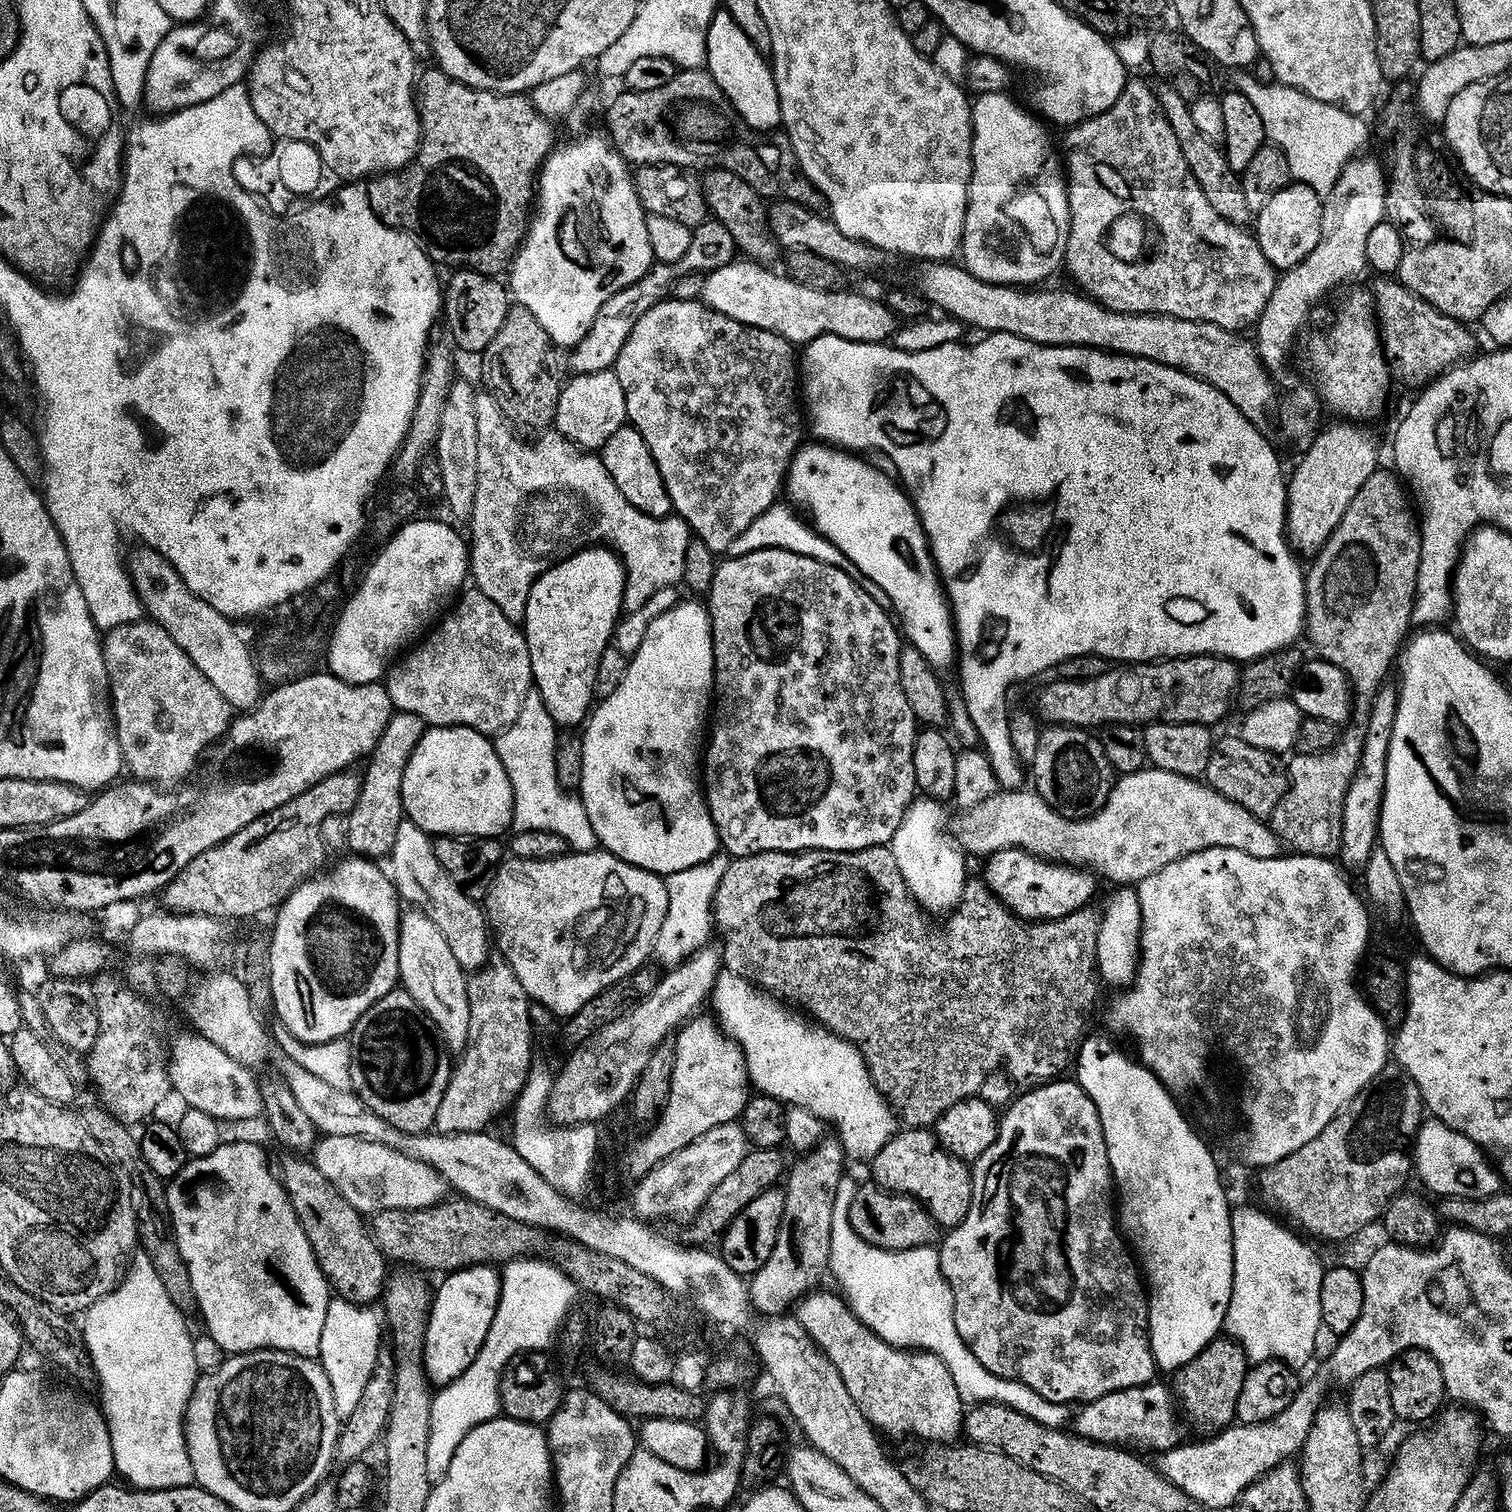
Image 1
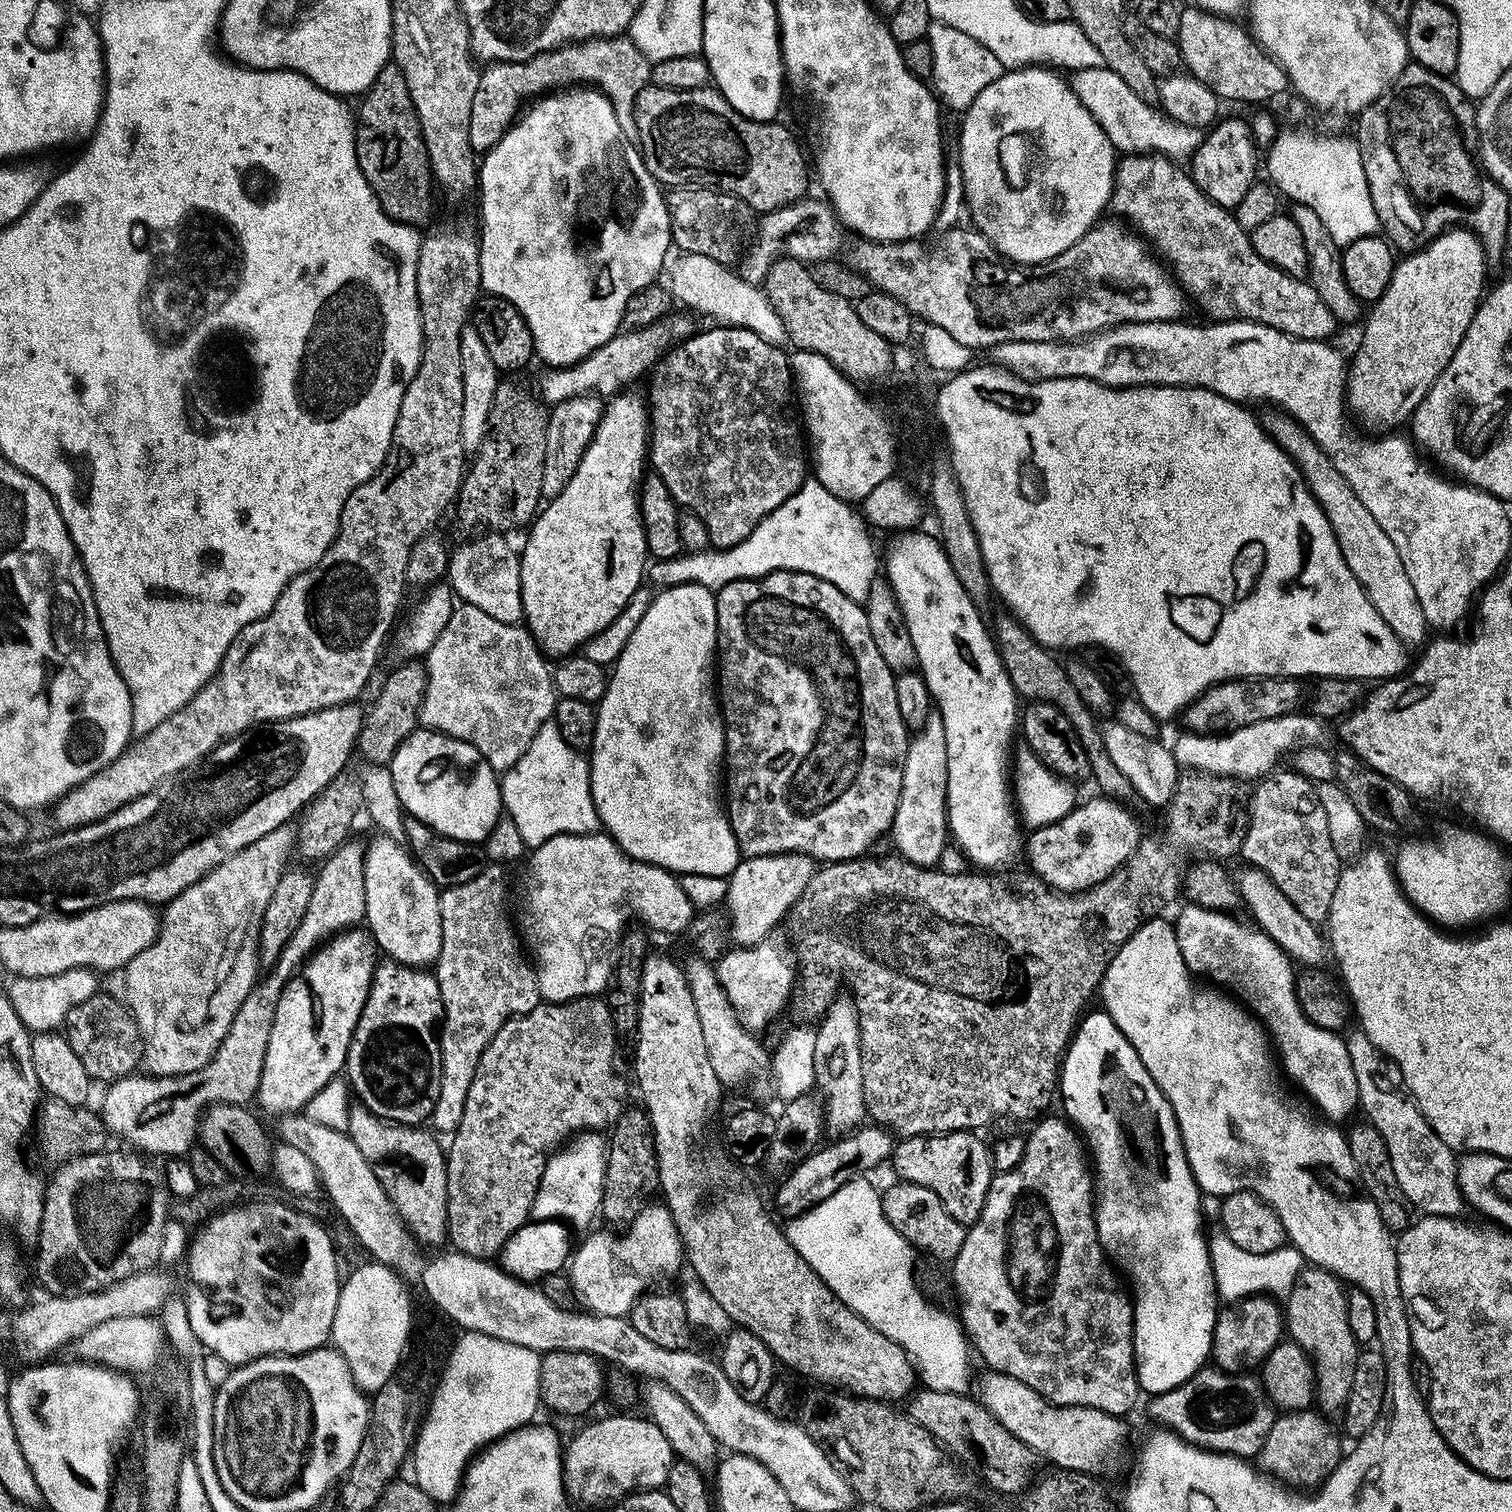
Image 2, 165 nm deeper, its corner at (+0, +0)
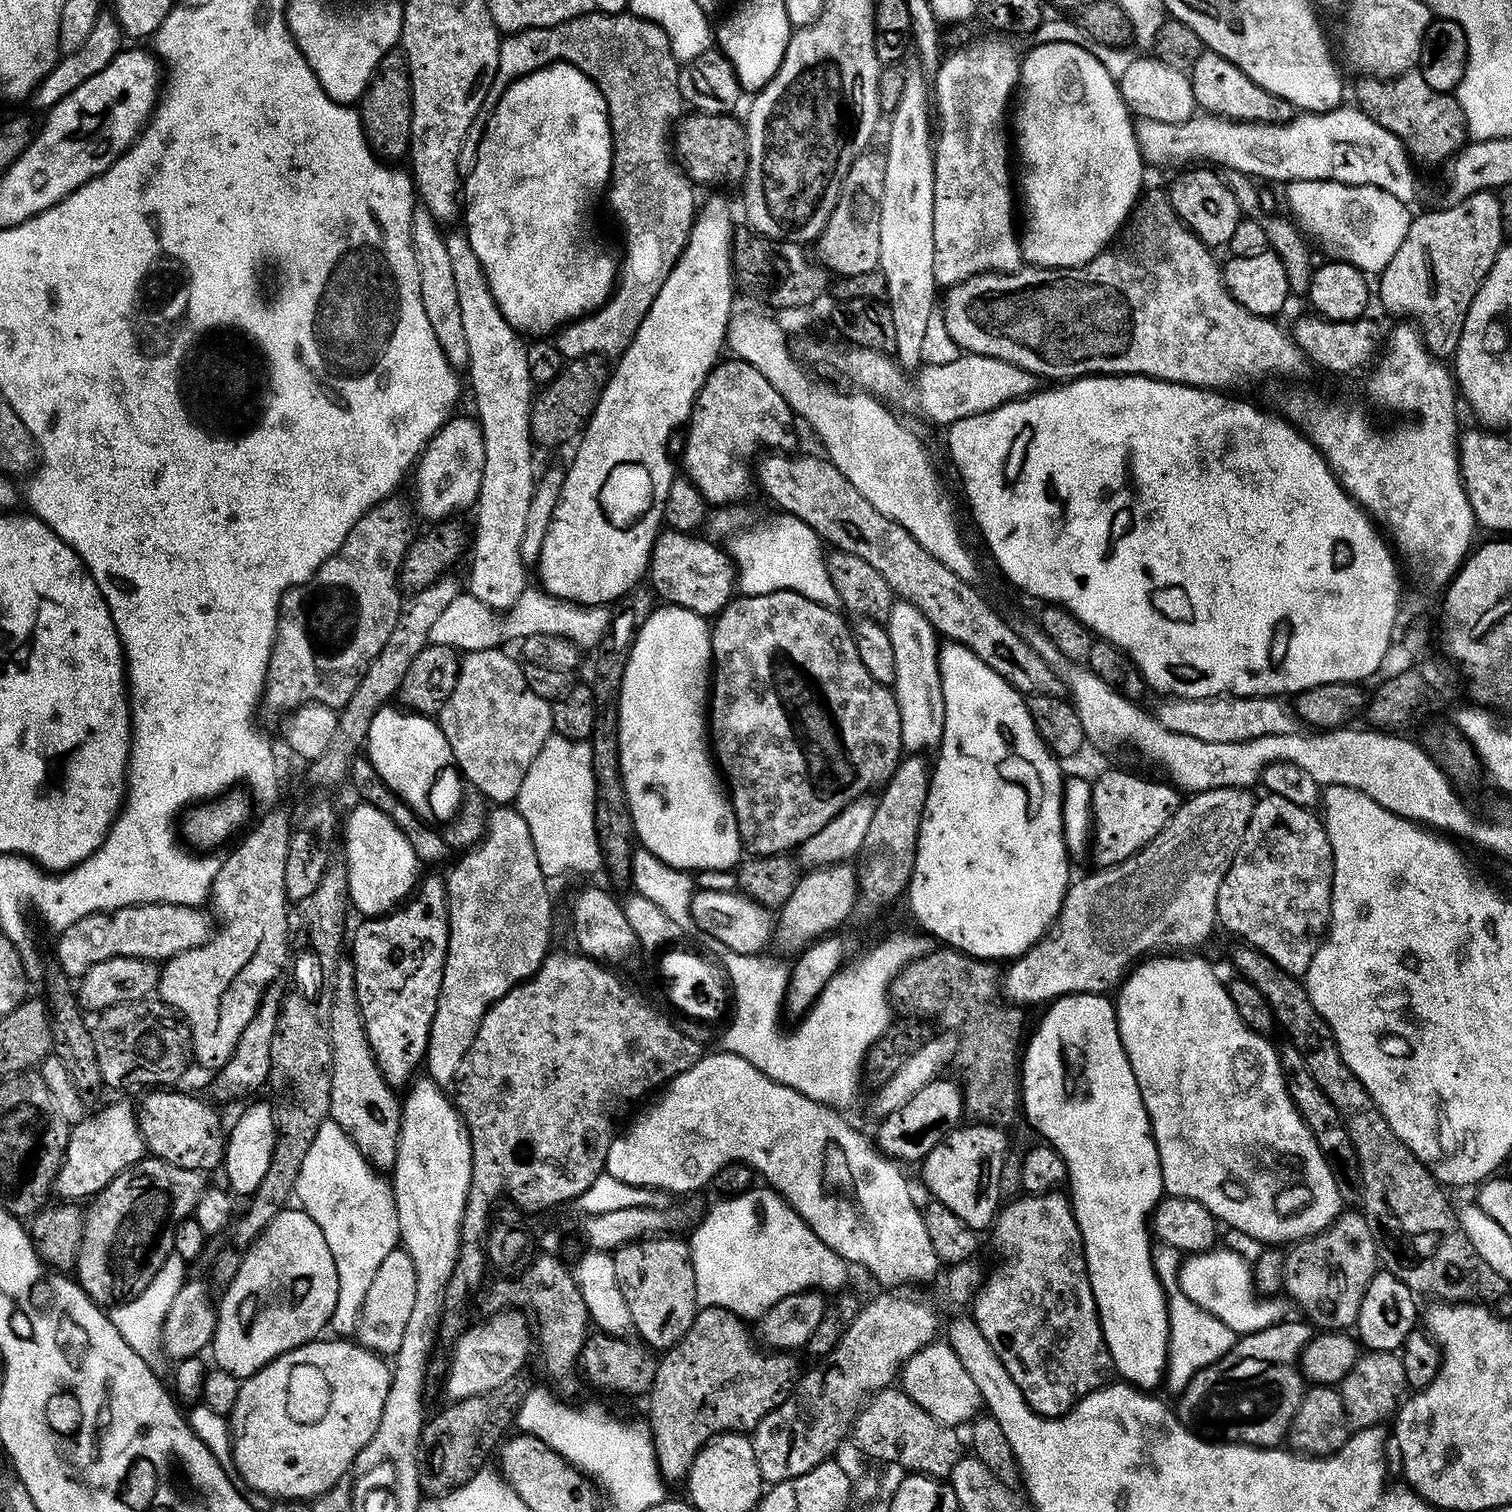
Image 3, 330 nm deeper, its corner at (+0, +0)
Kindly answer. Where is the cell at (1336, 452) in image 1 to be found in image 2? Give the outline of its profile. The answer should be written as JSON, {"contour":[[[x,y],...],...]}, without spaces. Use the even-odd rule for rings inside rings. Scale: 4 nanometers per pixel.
{"contour":[[[1463,226],[1449,228],[1441,236],[1407,253],[1397,263],[1390,278],[1390,286],[1371,305],[1372,313],[1363,321],[1364,333],[1360,336],[1360,345],[1356,353],[1350,356],[1348,382],[1346,385],[1346,408],[1365,424],[1372,434],[1388,434],[1399,424],[1407,425],[1412,413],[1426,398],[1434,382],[1446,370],[1450,358],[1458,350],[1470,322],[1485,295],[1484,271],[1490,268],[1484,258],[1482,242],[1470,229]]]}

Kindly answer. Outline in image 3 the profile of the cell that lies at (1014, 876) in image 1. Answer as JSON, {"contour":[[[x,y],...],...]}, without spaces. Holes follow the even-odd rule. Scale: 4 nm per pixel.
{"contour":[[[1104,772],[1100,777],[1095,777],[1092,786],[1092,818],[1094,821],[1094,827],[1092,829],[1092,842],[1090,845],[1090,856],[1091,859],[1096,859],[1095,862],[1099,867],[1109,868],[1112,864],[1120,864],[1126,858],[1130,858],[1138,850],[1142,850],[1150,841],[1157,836],[1160,831],[1166,826],[1166,822],[1171,818],[1172,815],[1176,813],[1177,808],[1180,807],[1182,803],[1182,796],[1179,791],[1171,783],[1163,782],[1164,784],[1159,784],[1156,780],[1143,780],[1140,776],[1131,776],[1128,772]]]}

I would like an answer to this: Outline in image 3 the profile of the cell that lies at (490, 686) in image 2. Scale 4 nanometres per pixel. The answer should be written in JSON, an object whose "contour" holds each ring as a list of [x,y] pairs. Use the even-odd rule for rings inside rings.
{"contour":[[[497,647],[464,652],[454,690],[438,713],[438,723],[446,734],[446,742],[450,742],[455,767],[460,767],[461,774],[477,788],[473,789],[485,801],[496,806],[515,801],[522,786],[522,778],[526,778],[526,770],[530,770],[530,762],[534,762],[538,750],[542,750],[542,746],[554,732],[551,703],[543,700],[530,688],[524,677],[521,661],[507,656],[504,651],[503,647]]]}

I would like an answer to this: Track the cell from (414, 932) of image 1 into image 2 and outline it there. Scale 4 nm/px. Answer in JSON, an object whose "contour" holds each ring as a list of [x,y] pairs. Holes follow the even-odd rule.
{"contour":[[[383,834],[377,835],[373,844],[367,845],[364,854],[364,893],[366,894],[367,931],[372,933],[377,949],[385,957],[397,960],[399,964],[409,964],[411,968],[424,968],[435,965],[442,950],[442,918],[440,917],[440,892],[437,885],[419,864],[412,859],[411,853],[403,843],[391,840]]]}

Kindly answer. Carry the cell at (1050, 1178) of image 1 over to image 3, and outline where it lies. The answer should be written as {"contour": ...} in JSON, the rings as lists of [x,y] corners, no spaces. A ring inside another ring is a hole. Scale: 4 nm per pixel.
{"contour":[[[1056,1190],[1024,1194],[1001,1207],[990,1235],[1004,1261],[975,1293],[974,1308],[970,1310],[983,1337],[1024,1392],[1028,1405],[1040,1416],[1054,1417],[1064,1416],[1079,1397],[1103,1388],[1109,1379],[1108,1372],[1113,1371],[1112,1356],[1100,1329],[1100,1315],[1096,1313],[1094,1294],[1088,1281],[1082,1234],[1072,1214],[1069,1197],[1060,1194]]]}

